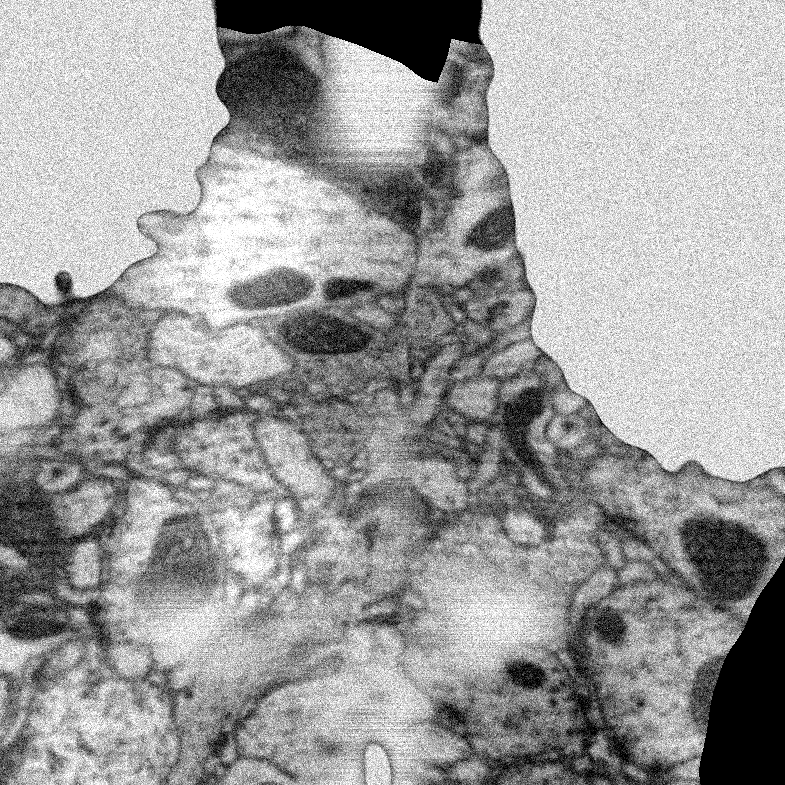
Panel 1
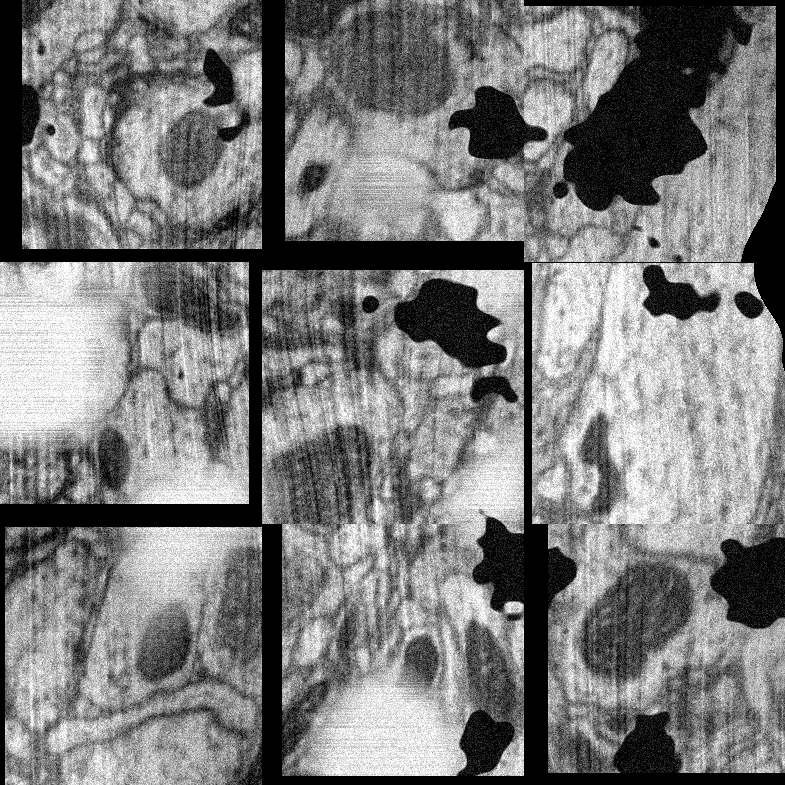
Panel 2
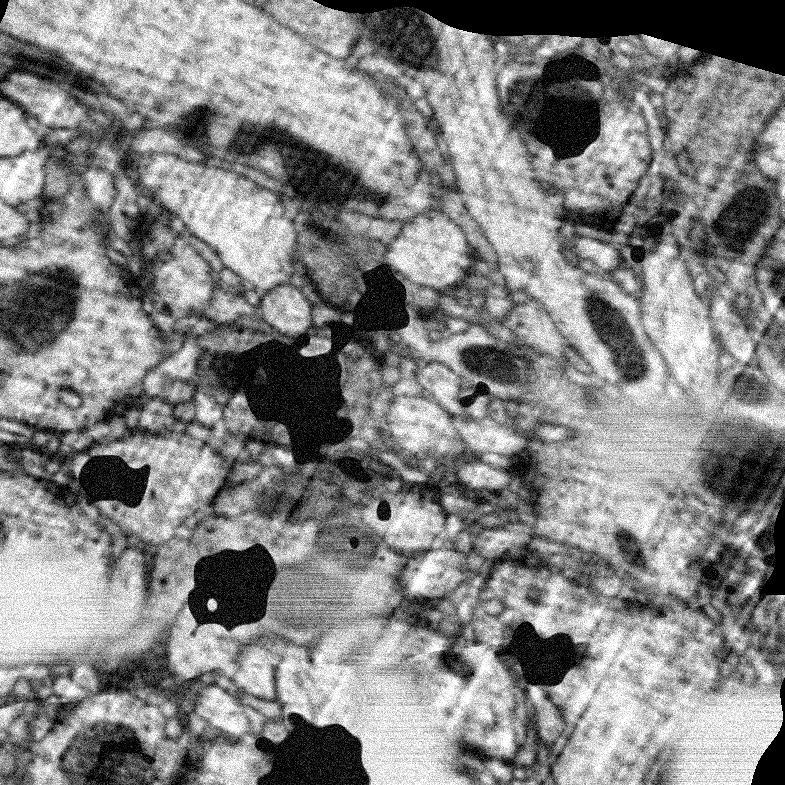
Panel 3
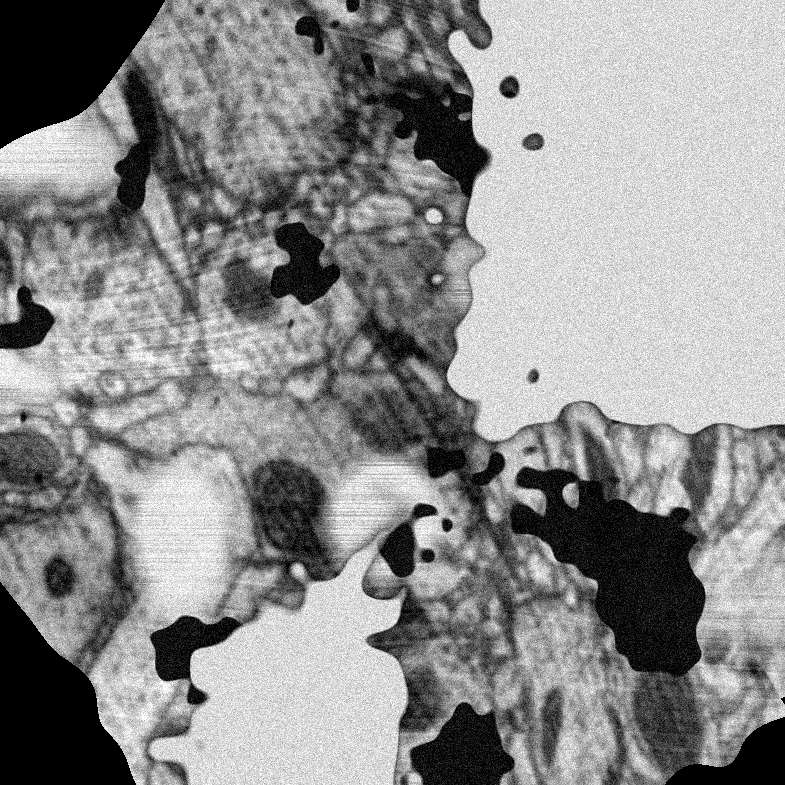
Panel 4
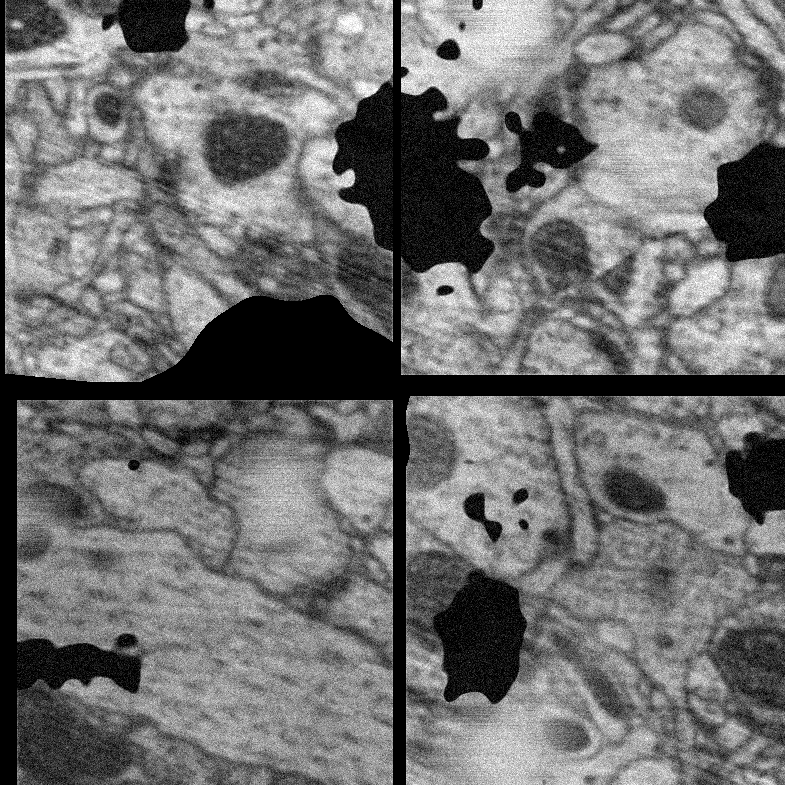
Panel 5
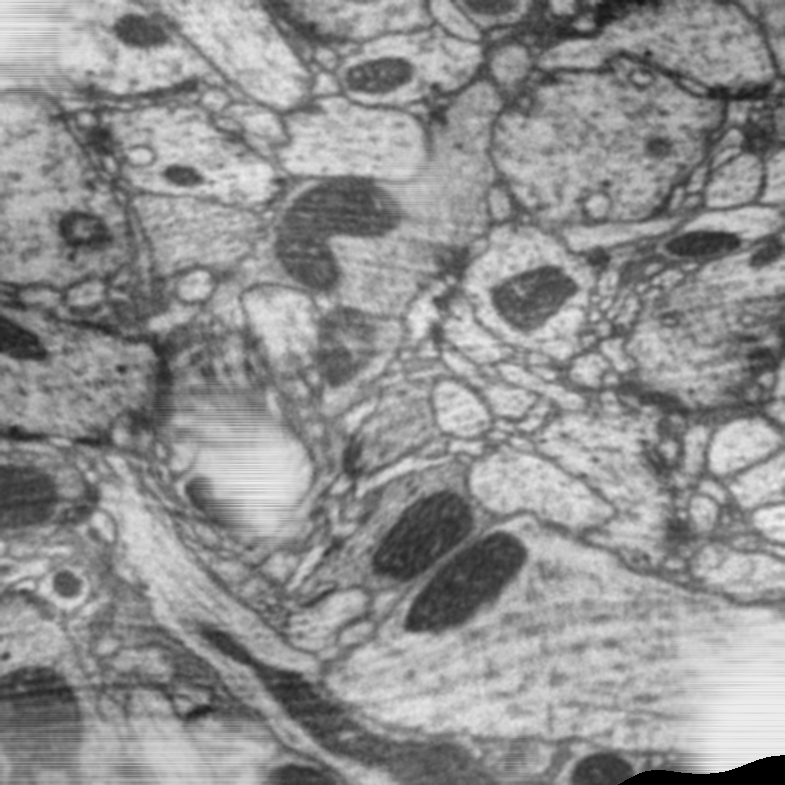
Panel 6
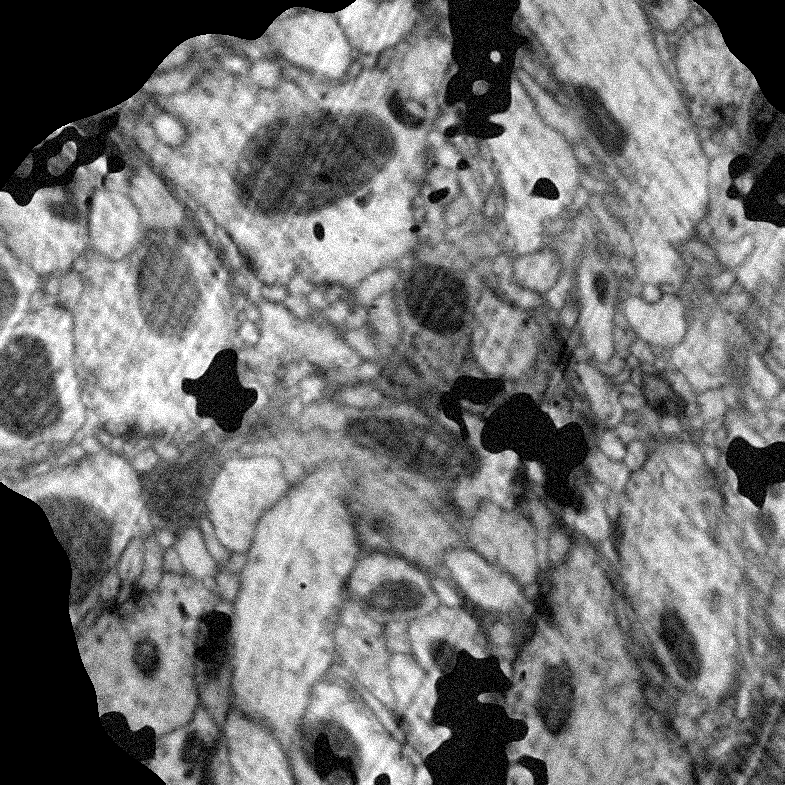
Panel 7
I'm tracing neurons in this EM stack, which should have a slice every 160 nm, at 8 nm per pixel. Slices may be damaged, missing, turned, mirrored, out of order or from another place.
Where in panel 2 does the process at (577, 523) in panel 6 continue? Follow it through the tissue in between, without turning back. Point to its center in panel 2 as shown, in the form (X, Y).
(570, 313)

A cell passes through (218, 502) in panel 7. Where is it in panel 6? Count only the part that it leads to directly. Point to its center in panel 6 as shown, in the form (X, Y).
(354, 140)

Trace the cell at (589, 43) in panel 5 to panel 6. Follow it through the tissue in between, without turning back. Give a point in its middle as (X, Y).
(686, 32)

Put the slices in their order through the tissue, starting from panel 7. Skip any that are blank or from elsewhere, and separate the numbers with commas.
7, 3, 4, 6, 1, 5, 2

